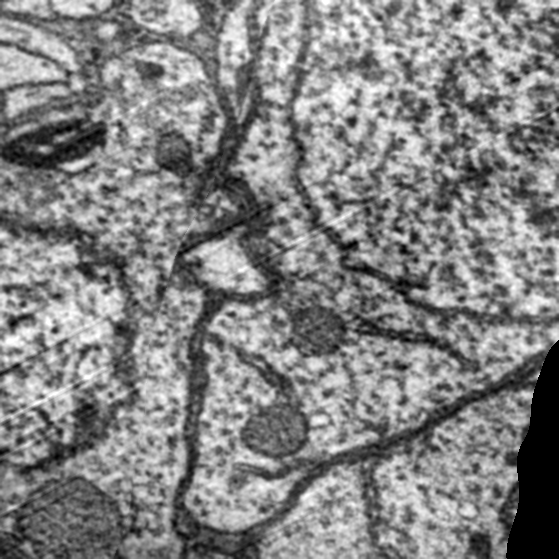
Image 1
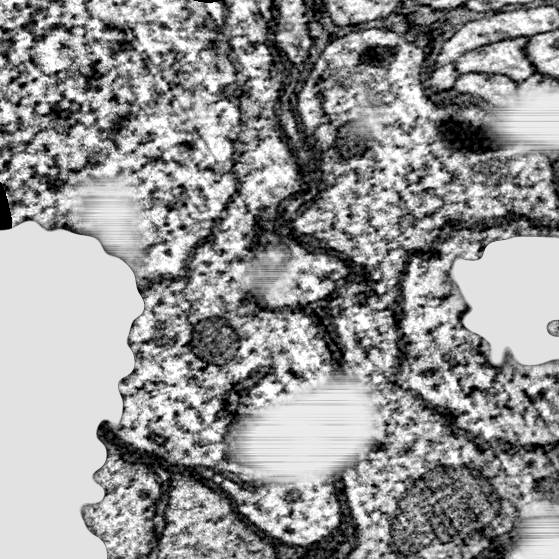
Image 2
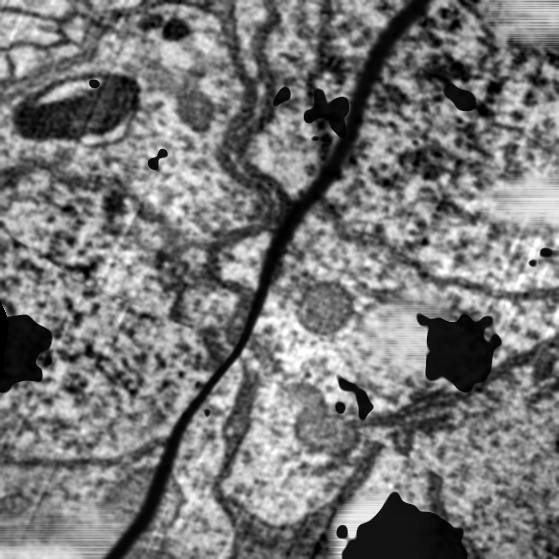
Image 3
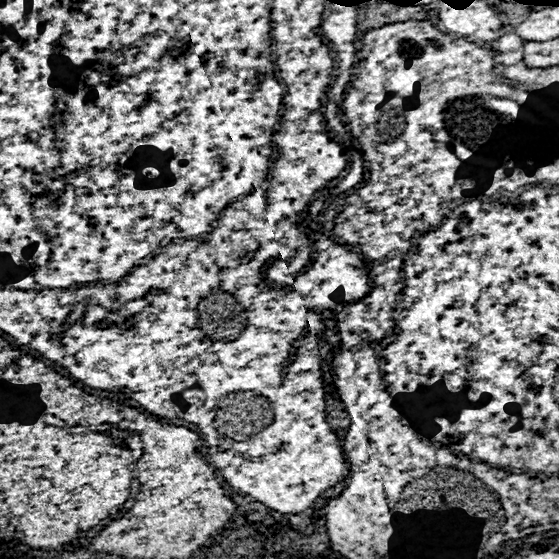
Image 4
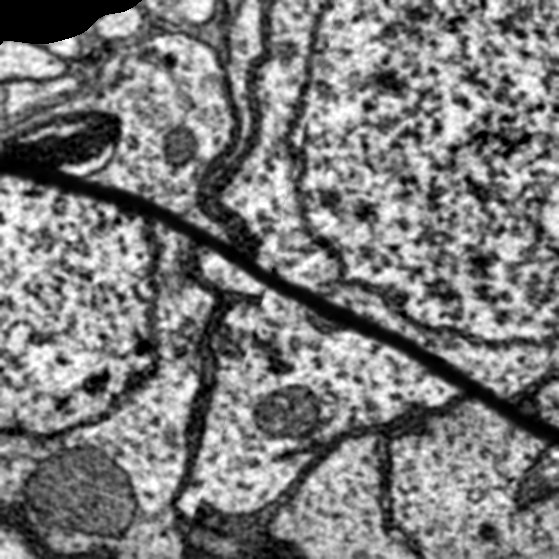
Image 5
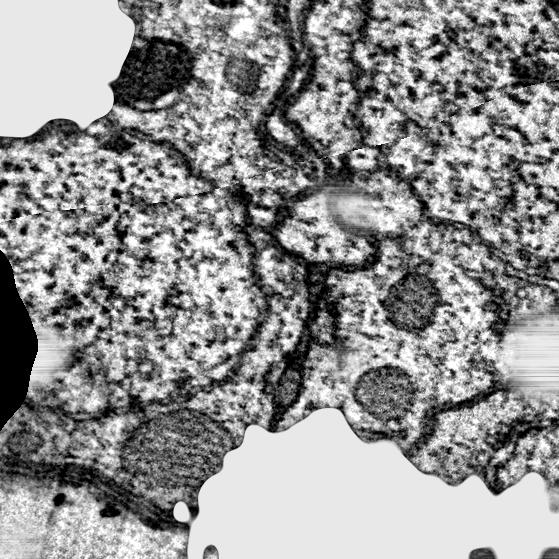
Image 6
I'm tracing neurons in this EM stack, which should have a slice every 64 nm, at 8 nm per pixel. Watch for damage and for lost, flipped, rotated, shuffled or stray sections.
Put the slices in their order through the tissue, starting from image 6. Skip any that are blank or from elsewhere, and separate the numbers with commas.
6, 4, 3, 5, 1, 2

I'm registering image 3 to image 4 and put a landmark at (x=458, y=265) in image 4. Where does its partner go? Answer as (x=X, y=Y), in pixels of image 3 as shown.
(x=122, y=246)

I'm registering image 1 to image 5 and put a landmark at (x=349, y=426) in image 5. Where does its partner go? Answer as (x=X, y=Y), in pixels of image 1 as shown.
(x=340, y=446)

